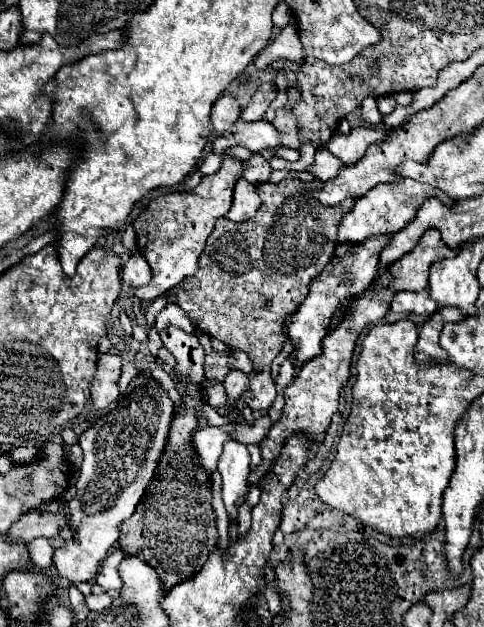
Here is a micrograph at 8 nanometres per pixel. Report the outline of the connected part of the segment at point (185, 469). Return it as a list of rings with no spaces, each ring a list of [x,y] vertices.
[[[169,327],[161,333],[163,345],[167,347],[167,351],[175,357],[175,377],[177,381],[185,387],[185,395],[183,395],[183,403],[175,405],[175,417],[171,421],[171,433],[167,435],[167,449],[163,451],[163,457],[159,459],[159,465],[155,469],[155,477],[151,479],[151,485],[147,485],[147,493],[143,495],[143,501],[137,505],[135,513],[123,521],[119,525],[119,549],[127,555],[135,555],[143,561],[147,561],[147,565],[151,565],[157,573],[159,579],[163,581],[163,589],[169,591],[171,587],[179,585],[179,581],[187,581],[191,577],[195,577],[195,573],[199,573],[199,569],[205,565],[209,553],[217,547],[217,525],[215,525],[215,511],[211,505],[211,473],[207,473],[207,469],[203,469],[203,465],[199,465],[199,459],[195,457],[195,445],[191,441],[193,431],[195,429],[203,429],[207,427],[207,419],[203,413],[203,347],[199,343],[199,339],[195,335],[189,335],[177,327]]]

